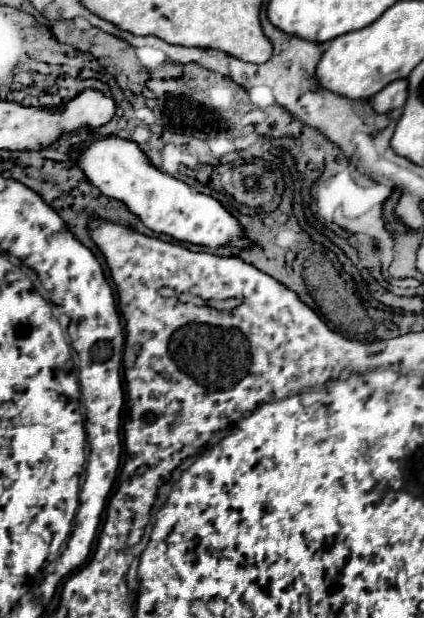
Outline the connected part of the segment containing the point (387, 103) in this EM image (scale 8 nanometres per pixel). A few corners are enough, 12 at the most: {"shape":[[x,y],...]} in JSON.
{"shape":[[394,80],[372,98],[384,114],[404,106],[408,80]]}

